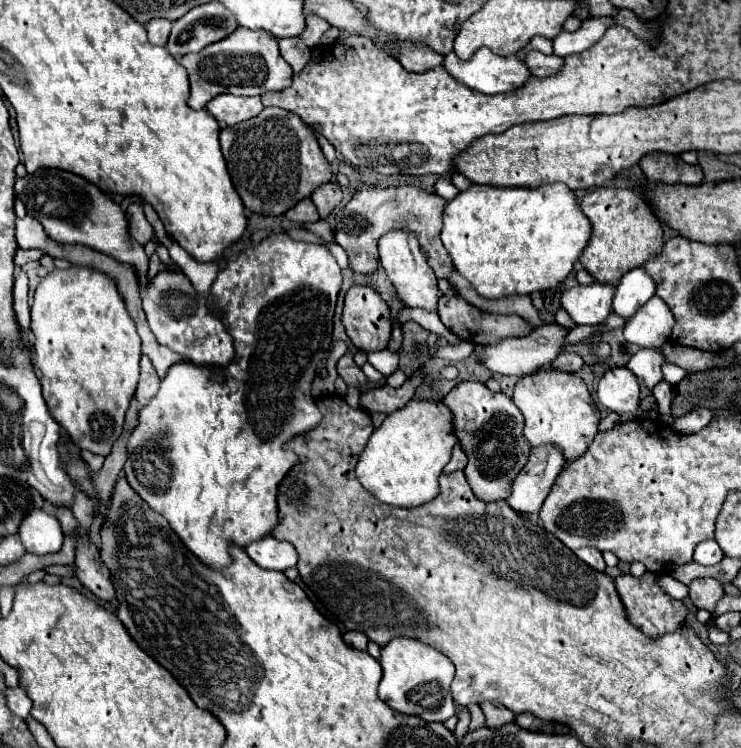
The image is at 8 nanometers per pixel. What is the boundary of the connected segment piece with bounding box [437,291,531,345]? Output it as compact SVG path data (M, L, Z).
M455 291L443 295L439 299L439 317L443 321L443 325L453 331L457 337L461 337L463 341L469 341L473 345L495 345L501 343L507 337L525 337L531 333L531 327L525 319L521 319L519 315L493 315L487 311L481 311L477 307L473 307L471 303L467 303L461 295L457 295Z

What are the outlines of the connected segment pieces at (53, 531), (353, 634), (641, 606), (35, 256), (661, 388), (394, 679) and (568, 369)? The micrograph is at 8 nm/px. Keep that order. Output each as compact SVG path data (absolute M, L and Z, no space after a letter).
M43 509L29 513L29 517L23 519L19 537L23 547L35 555L55 553L63 545L63 531L57 517Z
M347 631L345 635L343 635L343 639L345 639L345 643L349 645L349 647L355 647L355 649L359 649L359 651L365 651L367 649L367 637L363 635L363 633L359 633L359 631Z
M647 573L641 579L637 579L633 575L615 577L615 589L619 591L619 597L623 601L623 607L625 607L629 623L633 623L637 629L641 629L651 639L667 635L667 633L673 633L673 631L685 627L685 619L689 615L685 603L683 601L675 601L667 593L663 593L659 589L659 585L655 583L655 579L657 577L653 573Z
M17 249L15 251L15 265L17 267L21 267L21 265L25 265L25 263L29 263L29 261L39 261L39 257L41 257L43 253L41 251L21 251L21 249Z
M659 381L653 389L653 395L657 399L657 405L659 405L659 413L661 415L669 415L669 405L671 405L671 399L675 395L673 387L667 383L667 381Z
M397 637L381 649L379 663L383 667L383 679L377 687L377 693L379 699L385 701L391 709L439 723L445 723L449 717L455 715L455 703L451 699L449 689L455 675L455 667L443 653L421 641Z
M561 355L551 363L553 369L559 369L563 373L579 373L587 367L587 363L579 355Z

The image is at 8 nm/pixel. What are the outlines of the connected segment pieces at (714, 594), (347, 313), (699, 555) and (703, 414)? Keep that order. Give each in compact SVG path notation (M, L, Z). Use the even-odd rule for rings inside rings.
M695 579L689 583L689 597L695 607L711 611L715 603L723 597L723 587L715 579Z
M353 285L345 295L343 325L353 345L365 353L385 349L391 337L389 307L367 285Z
M707 539L707 541L703 541L703 543L697 545L693 559L699 565L717 565L723 559L723 551L719 549L719 545L717 545L715 539Z
M697 407L681 417L675 417L673 429L679 433L695 433L699 429L703 429L709 421L713 419L713 411L705 409L705 407Z

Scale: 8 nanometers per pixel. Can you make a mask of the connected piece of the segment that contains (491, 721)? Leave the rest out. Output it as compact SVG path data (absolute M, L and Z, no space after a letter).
M487 701L487 703L481 703L481 709L485 713L485 719L487 719L487 727L489 729L499 729L499 727L509 725L509 723L515 721L515 715L507 707L503 707L499 703Z

